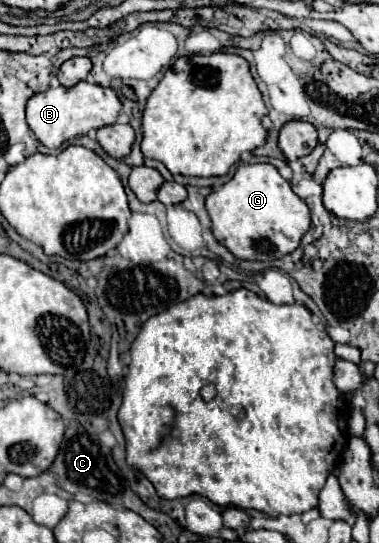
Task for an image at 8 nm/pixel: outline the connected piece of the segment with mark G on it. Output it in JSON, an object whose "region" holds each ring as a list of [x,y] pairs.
{"region":[[[268,163],[240,165],[228,183],[206,197],[206,209],[212,219],[214,237],[238,259],[280,259],[300,245],[302,235],[310,227],[308,205],[292,191],[278,169]]]}

